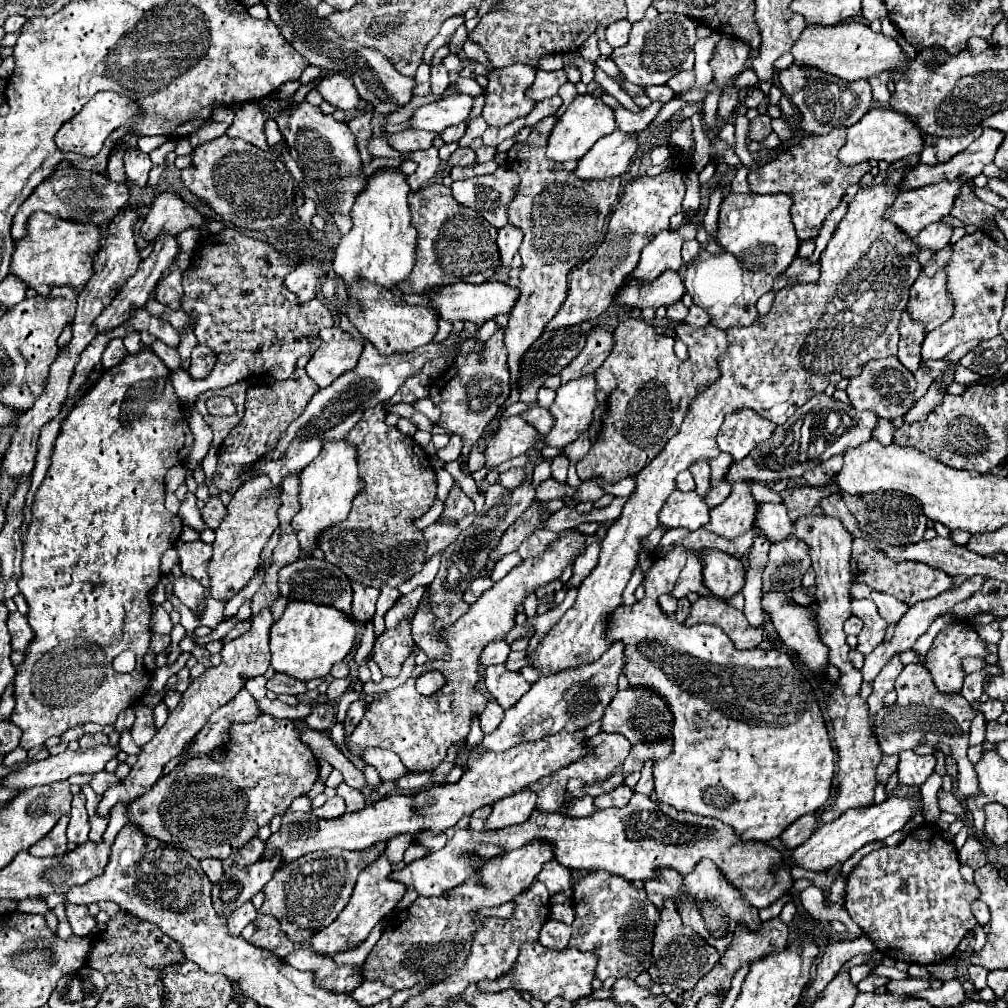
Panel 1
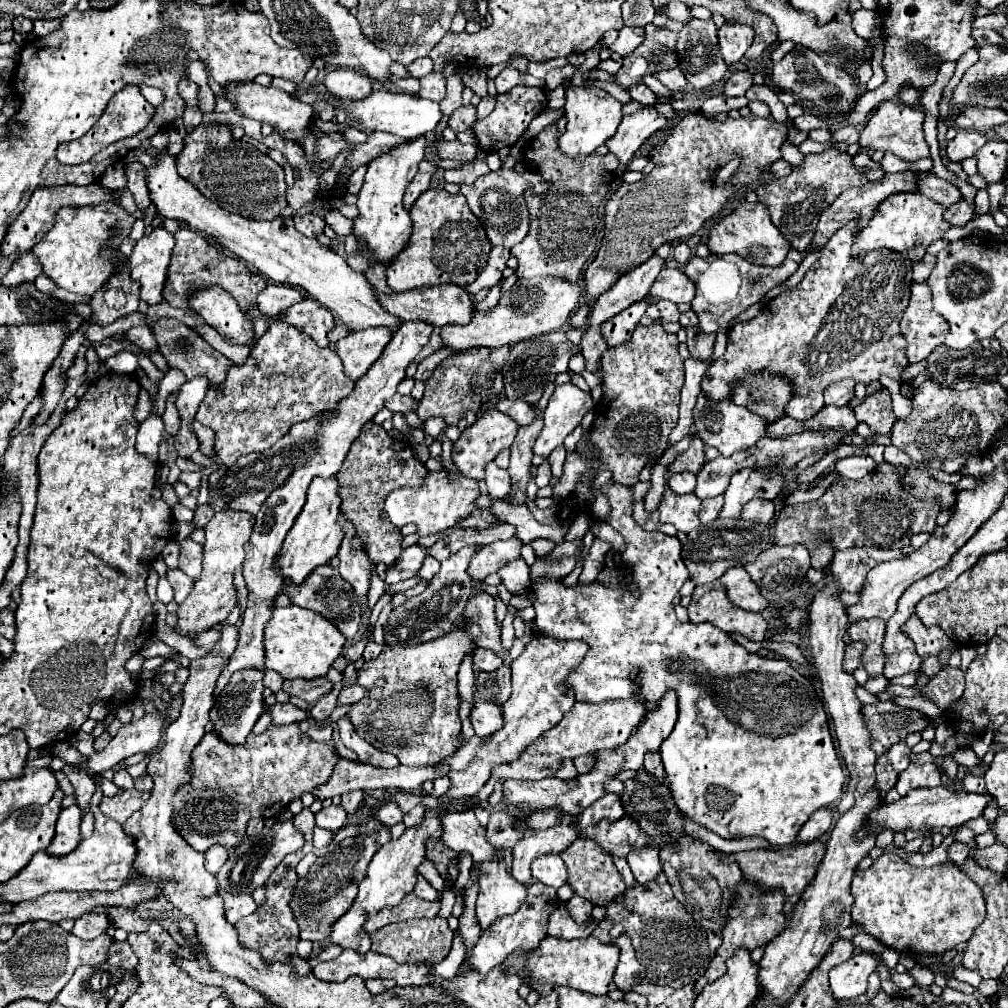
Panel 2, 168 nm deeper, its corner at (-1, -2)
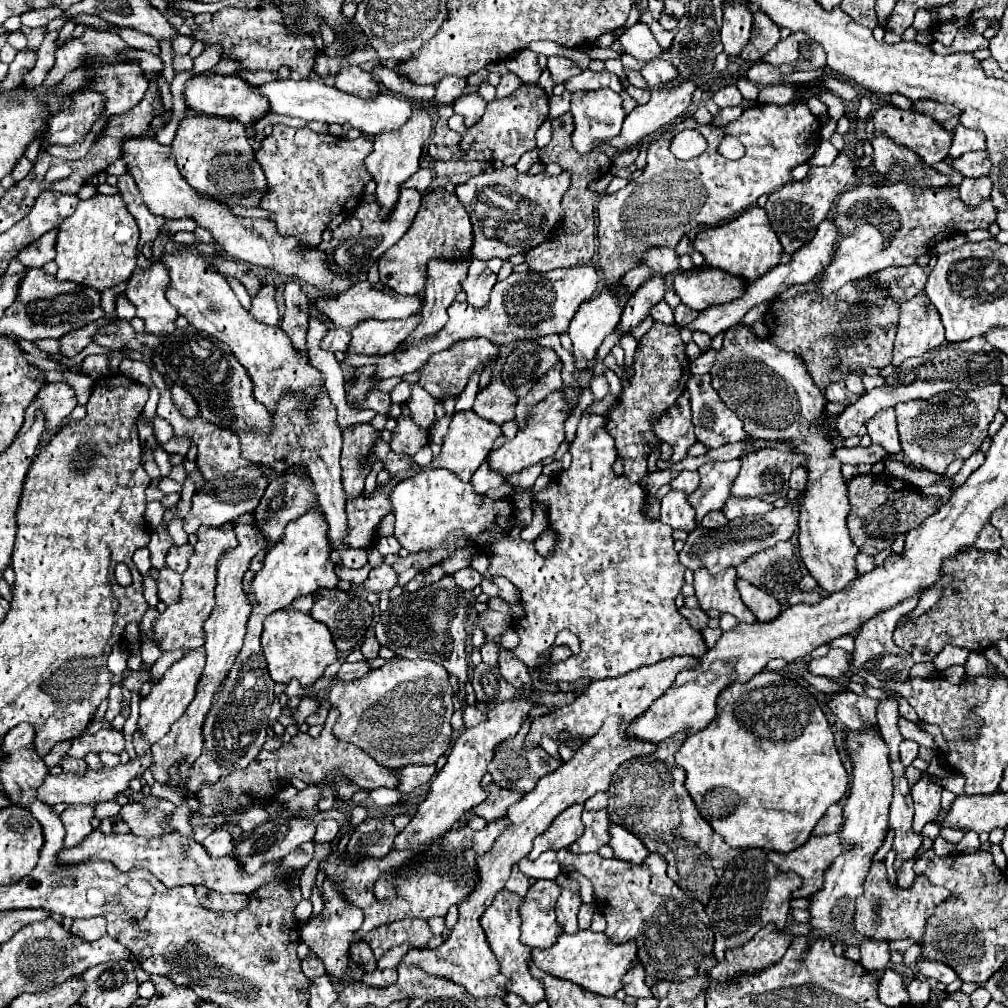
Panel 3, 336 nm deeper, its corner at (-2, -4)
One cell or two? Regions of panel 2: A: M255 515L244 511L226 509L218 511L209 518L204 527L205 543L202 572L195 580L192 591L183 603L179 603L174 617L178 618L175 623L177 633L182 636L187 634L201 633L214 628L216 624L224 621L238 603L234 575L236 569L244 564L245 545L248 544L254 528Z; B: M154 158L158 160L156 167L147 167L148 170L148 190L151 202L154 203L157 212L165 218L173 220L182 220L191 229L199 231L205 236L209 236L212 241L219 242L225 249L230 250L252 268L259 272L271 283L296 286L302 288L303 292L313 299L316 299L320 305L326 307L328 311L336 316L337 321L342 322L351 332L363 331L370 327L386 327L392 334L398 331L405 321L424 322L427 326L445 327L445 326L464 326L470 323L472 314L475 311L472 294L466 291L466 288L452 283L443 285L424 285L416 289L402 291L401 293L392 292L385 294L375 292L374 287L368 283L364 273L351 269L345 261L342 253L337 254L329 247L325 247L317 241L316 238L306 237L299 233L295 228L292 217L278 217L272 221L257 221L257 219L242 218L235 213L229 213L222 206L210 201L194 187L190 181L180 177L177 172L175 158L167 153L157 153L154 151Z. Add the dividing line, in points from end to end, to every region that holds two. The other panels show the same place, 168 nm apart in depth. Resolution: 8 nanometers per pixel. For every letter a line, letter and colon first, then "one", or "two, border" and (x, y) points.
A: one
B: two, border (377, 293), (377, 300), (402, 322)

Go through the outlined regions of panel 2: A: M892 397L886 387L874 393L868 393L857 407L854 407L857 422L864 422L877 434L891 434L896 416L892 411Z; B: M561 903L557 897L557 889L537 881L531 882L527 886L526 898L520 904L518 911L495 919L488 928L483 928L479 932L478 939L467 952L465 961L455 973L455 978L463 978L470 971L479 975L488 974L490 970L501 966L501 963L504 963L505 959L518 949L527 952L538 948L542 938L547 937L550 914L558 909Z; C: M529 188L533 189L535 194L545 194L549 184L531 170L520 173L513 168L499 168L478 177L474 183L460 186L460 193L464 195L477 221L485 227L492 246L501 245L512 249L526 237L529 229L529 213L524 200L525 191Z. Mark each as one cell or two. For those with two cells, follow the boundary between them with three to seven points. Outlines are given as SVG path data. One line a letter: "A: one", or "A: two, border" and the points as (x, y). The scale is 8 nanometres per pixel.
A: one
B: one
C: one

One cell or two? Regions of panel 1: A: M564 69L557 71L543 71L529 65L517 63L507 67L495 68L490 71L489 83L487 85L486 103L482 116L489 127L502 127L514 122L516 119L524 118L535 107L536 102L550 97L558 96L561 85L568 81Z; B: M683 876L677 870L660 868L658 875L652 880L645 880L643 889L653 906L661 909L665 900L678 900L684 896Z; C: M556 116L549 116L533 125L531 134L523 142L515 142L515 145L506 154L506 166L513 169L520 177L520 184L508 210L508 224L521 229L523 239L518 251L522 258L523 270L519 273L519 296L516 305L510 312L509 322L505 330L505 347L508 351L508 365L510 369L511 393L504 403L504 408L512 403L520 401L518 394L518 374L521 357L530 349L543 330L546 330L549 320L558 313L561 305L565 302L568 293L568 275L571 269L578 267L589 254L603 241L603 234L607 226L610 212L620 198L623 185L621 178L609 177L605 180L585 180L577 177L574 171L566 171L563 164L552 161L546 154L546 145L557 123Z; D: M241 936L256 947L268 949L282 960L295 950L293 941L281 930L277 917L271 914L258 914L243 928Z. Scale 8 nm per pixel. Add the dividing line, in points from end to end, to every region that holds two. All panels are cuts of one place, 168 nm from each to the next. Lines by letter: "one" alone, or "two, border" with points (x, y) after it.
A: two, border (536, 68), (534, 79), (525, 92), (535, 102)
B: one
C: one
D: one

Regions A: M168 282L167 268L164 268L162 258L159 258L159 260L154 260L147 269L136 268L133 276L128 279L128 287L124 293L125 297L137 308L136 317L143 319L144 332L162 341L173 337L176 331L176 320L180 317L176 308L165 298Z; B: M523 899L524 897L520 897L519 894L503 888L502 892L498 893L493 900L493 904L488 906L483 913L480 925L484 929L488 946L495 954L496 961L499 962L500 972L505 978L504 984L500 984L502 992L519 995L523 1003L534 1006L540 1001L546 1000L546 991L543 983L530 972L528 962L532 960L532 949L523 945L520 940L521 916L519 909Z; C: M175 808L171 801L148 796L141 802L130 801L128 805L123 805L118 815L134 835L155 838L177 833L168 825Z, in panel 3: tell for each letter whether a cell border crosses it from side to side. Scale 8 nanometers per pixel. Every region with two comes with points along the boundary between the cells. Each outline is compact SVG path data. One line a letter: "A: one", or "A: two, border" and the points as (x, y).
A: one
B: one
C: one

